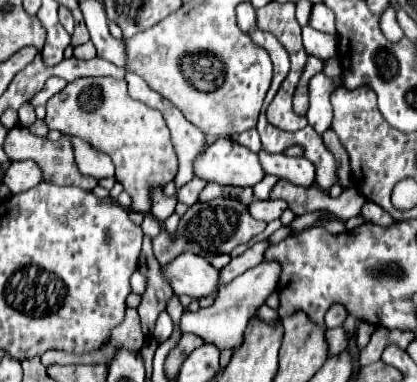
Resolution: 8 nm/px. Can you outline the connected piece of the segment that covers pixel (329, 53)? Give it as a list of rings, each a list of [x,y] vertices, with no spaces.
[[[303,27],[303,45],[311,57],[331,59],[337,55],[337,35],[325,35],[311,27]]]

